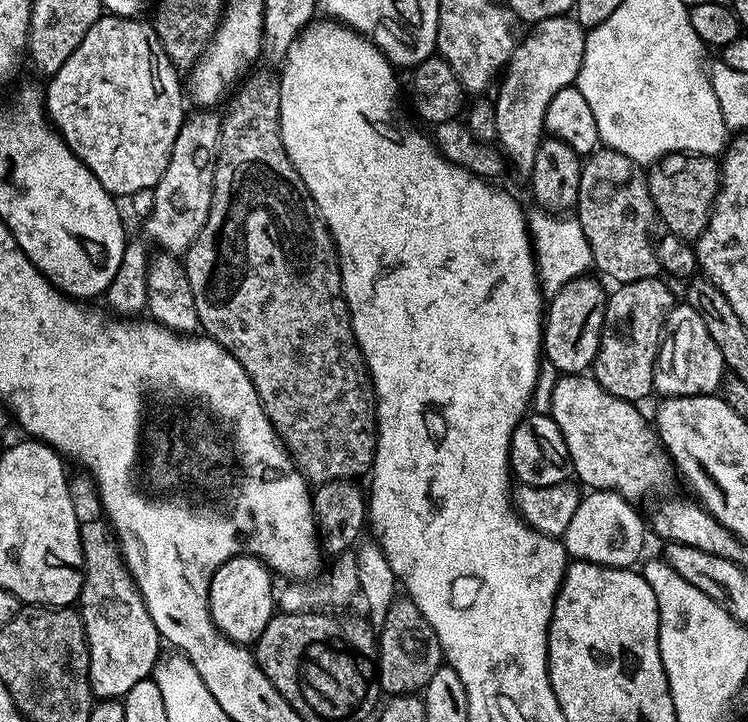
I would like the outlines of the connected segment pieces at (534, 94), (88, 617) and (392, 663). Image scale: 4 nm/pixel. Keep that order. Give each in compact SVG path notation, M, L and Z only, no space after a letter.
M565 14L539 20L531 25L528 37L521 39L502 72L502 79L495 89L494 126L495 143L505 161L524 174L531 173L538 146L546 139L546 110L554 94L577 83L579 68L585 56L586 30L571 15Z
M84 480L72 484L84 554L84 585L78 611L88 630L88 681L92 695L100 700L115 700L155 673L162 656L162 637L154 626L154 618L150 618L150 610L146 610L137 577L133 573L131 576L124 565L124 556L112 537L114 532L104 515L99 495Z
M406 596L397 597L378 634L377 680L388 696L413 695L423 691L444 662L441 643L430 622Z

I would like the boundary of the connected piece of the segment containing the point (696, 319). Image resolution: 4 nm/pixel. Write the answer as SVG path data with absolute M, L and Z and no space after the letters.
M687 302L677 303L670 310L670 314L664 323L664 335L660 337L660 349L656 355L656 365L654 366L654 378L652 387L661 397L670 396L711 396L721 387L725 379L726 369L722 353L718 351L718 345L714 343L714 338L710 338L706 325L702 323L702 317L698 315L698 310L694 310Z

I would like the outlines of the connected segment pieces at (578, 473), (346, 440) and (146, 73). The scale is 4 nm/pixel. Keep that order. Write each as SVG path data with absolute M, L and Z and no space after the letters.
M591 374L578 376L561 375L552 391L551 418L562 430L566 450L570 450L572 471L575 479L589 489L608 489L617 492L631 502L639 502L651 492L660 492L674 477L674 465L667 448L660 443L660 437L653 425L639 412L631 400L623 400L606 390Z
M253 71L235 89L231 100L232 105L229 106L228 113L223 113L220 122L220 147L216 153L210 210L206 214L206 222L198 238L194 238L194 242L182 256L186 278L190 278L190 290L194 290L194 306L198 310L200 328L211 339L217 340L225 350L232 353L232 357L244 367L250 382L256 388L256 393L260 395L266 414L276 427L276 435L288 449L293 464L300 469L305 480L319 486L331 480L360 478L363 472L365 475L371 469L372 459L376 453L377 399L376 391L372 389L372 378L368 375L364 355L356 344L348 304L344 300L344 287L340 277L340 255L336 252L336 243L332 241L322 212L320 216L320 208L315 200L317 197L310 190L306 190L305 177L298 170L294 170L293 157L288 156L288 148L284 145L285 133L280 127L279 79L268 72Z
M104 14L101 15L98 22L94 22L94 26L90 26L90 30L86 30L86 38L82 38L82 42L78 42L78 50L74 50L74 54L70 54L70 58L66 58L66 62L62 62L60 69L47 81L47 119L52 127L59 132L61 138L70 146L72 153L92 171L94 178L98 178L98 182L102 182L102 186L112 193L113 197L121 198L120 196L124 196L124 198L130 198L138 190L155 188L162 178L162 174L170 162L170 150L174 150L174 138L178 138L178 130L186 119L186 111L184 112L186 96L182 91L181 77L179 80L176 76L179 76L178 70L170 62L166 50L162 50L162 42L158 38L155 27L149 21L147 24L144 18Z

